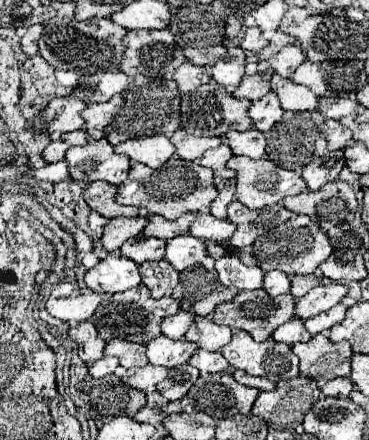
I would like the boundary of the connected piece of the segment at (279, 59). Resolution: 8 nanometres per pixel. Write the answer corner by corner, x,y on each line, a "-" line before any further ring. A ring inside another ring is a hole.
289,45
289,47
283,47
277,55
273,55
273,57
269,59
269,67
271,67
275,73
283,75
283,77
291,77
293,71
295,71
303,61
305,61
303,51
301,51
297,45

